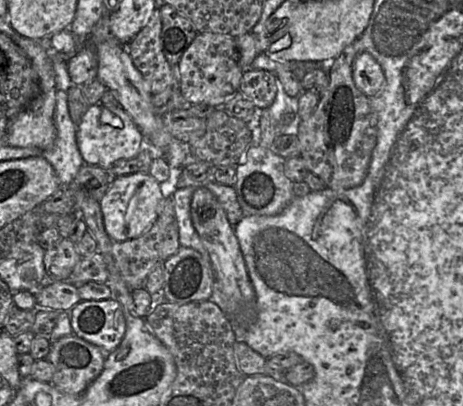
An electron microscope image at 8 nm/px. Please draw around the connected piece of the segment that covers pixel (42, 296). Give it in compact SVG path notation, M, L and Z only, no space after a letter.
M53 282L41 287L35 294L38 309L70 311L81 298L76 286L67 282Z

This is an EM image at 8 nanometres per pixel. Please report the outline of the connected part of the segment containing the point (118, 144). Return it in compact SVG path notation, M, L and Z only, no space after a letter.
M91 105L77 125L76 140L85 164L111 168L115 162L135 157L144 147L150 145L122 107L107 108Z

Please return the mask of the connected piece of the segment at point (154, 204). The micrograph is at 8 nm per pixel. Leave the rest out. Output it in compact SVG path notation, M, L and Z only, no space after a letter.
M149 173L117 176L99 201L108 236L113 241L123 242L143 235L156 221L163 199L160 183Z

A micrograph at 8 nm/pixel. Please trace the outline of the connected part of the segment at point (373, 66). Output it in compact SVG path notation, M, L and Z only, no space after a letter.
M361 52L355 57L352 77L356 87L369 98L377 96L385 84L385 75L380 64L368 52Z

